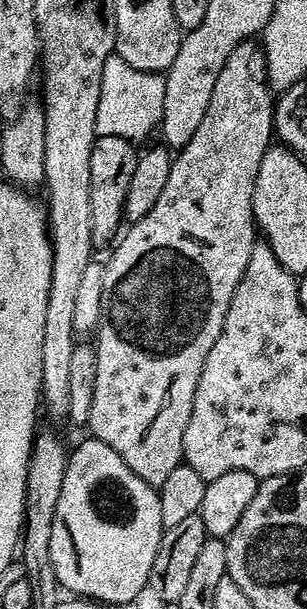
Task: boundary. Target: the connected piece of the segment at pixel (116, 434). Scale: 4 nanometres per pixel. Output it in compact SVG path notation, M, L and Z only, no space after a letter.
M253 40L242 41L232 51L232 55L228 55L216 79L216 87L212 87L210 106L208 111L204 111L204 119L200 122L200 127L196 127L196 135L192 135L192 139L188 139L186 146L177 150L176 156L171 160L168 183L164 183L164 191L160 191L160 199L156 199L156 207L152 207L152 211L144 215L144 219L133 222L127 233L125 230L121 234L120 240L113 246L115 249L110 262L105 262L102 270L102 314L98 316L96 326L98 338L92 341L96 359L96 387L92 391L92 407L88 411L86 425L88 430L90 429L89 436L93 440L108 443L108 447L112 447L112 451L116 451L116 455L120 455L120 459L124 459L124 463L128 463L128 467L132 467L132 471L136 471L136 475L140 475L140 479L144 479L144 483L149 485L161 487L164 479L168 479L169 473L176 471L176 467L183 464L184 427L188 427L188 419L192 415L192 399L196 395L196 383L200 383L200 371L204 371L204 359L208 359L208 351L212 351L212 343L216 343L216 339L222 334L224 315L228 315L228 303L232 303L232 295L242 281L244 267L248 267L248 255L252 255L252 247L256 243L252 195L256 187L256 175L260 171L260 159L272 144L273 128L274 105L272 89L266 75L266 54L263 53L261 44Z

